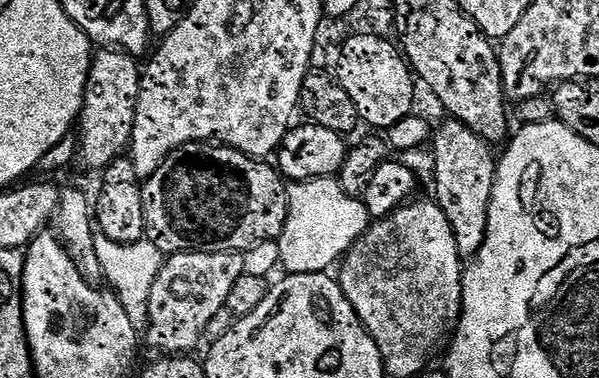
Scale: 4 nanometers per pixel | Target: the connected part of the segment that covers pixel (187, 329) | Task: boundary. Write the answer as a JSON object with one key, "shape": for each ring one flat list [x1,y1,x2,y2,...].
{"shape":[[179,251,176,255,167,256,167,258,163,260,161,271,157,274,157,279,153,283,153,288,150,289,149,324,146,328,149,345,152,346,154,350,160,351,156,353,163,353,168,357,180,357,185,353,192,353,192,350,205,338,207,325,213,320,214,315,223,307,227,307,227,298,230,297,230,291,233,289,234,283,245,275,243,261,244,256,238,251]]}

